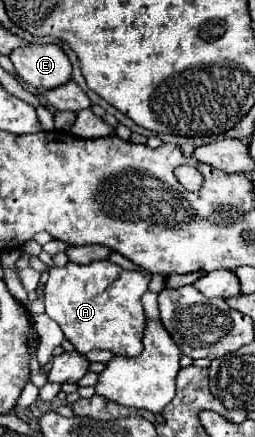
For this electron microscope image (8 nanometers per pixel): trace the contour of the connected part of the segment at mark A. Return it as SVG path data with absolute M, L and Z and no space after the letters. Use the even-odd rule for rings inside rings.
M110 260L82 266L68 262L62 268L50 268L44 292L46 314L62 328L64 336L80 354L90 350L110 350L120 356L138 356L144 350L142 332L146 324L140 296L148 290L148 282L148 272L130 272Z

